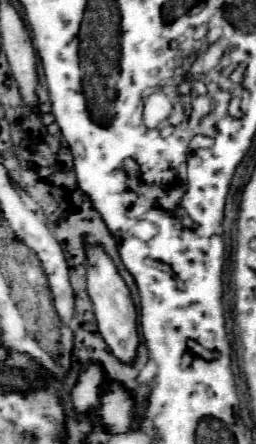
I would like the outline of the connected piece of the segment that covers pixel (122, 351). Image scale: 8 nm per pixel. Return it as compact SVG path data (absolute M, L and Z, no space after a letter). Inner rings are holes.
M90 244L86 248L86 256L88 256L88 294L94 304L98 332L104 338L104 342L110 346L110 352L122 364L132 364L138 356L140 340L138 340L138 330L136 330L136 308L130 298L130 290L126 288L124 280L120 278L110 256L100 246Z

